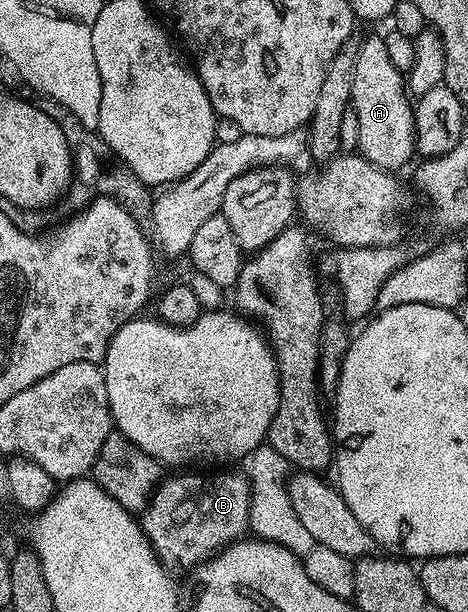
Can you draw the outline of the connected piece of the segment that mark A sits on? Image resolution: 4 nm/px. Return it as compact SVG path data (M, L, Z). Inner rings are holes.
M371 35L359 44L357 53L357 70L353 72L353 93L351 94L351 110L357 113L357 137L359 145L358 154L362 155L373 165L383 171L398 172L398 167L403 167L410 161L411 155L416 154L415 149L415 113L412 100L405 82L404 72L389 61L389 53L385 53L383 35Z

